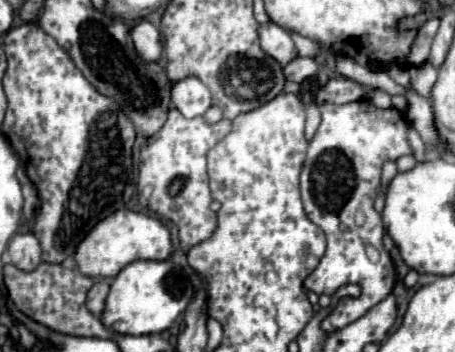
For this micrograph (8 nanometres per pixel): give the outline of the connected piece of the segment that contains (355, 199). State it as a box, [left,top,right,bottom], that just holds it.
[301,100,413,302]

